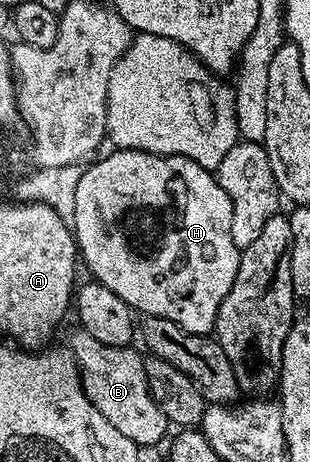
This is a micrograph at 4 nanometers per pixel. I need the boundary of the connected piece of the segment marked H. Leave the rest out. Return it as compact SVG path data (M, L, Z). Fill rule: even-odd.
M116 149L105 155L101 161L93 160L92 166L85 168L78 180L78 189L74 198L74 217L70 224L74 230L76 247L79 256L88 264L88 269L93 278L100 284L110 287L118 299L128 304L129 309L144 317L161 317L170 319L170 323L178 323L191 333L211 334L216 328L218 307L222 307L222 299L234 287L234 275L238 275L240 250L234 247L234 239L230 239L230 195L222 191L220 182L216 180L213 170L204 169L185 157L163 157L157 153L147 153L137 149Z

